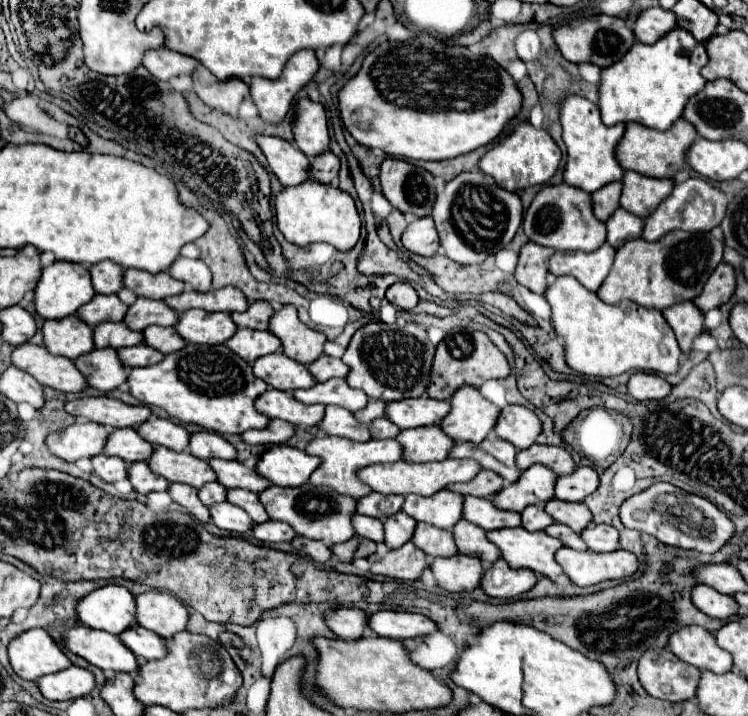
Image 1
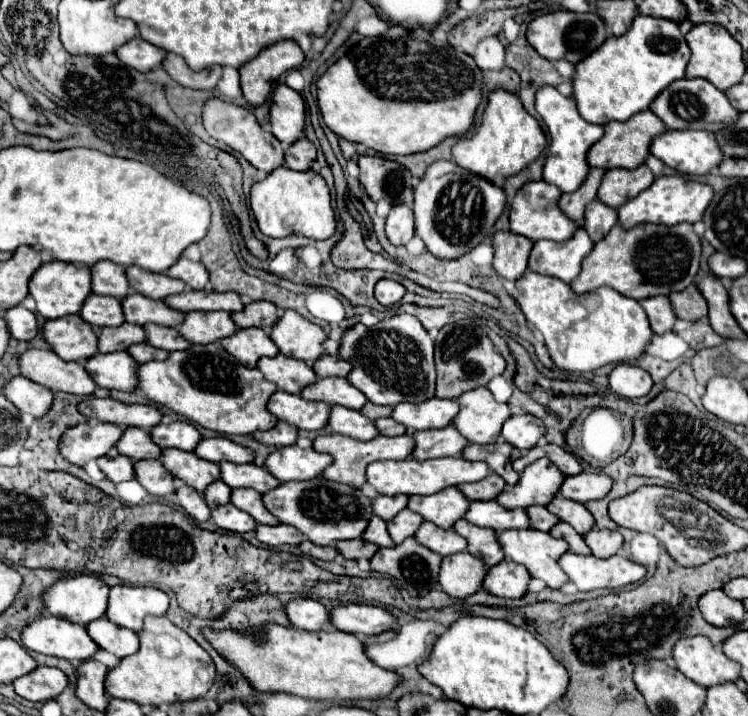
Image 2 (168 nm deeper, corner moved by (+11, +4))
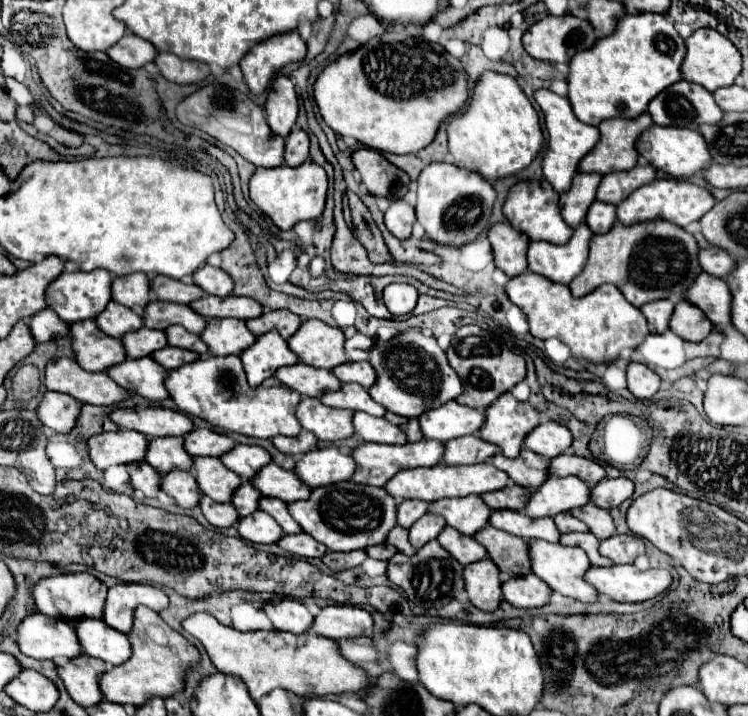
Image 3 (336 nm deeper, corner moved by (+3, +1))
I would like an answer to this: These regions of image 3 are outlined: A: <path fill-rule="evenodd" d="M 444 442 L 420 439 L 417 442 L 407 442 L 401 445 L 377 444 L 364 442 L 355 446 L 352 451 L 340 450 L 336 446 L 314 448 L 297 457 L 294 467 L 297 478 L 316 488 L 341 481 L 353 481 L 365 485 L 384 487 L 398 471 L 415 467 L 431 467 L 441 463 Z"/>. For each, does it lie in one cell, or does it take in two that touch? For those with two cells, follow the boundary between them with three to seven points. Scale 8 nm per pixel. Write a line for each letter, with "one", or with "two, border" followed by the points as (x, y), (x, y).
A: two, border (350, 453), (355, 463), (350, 480)

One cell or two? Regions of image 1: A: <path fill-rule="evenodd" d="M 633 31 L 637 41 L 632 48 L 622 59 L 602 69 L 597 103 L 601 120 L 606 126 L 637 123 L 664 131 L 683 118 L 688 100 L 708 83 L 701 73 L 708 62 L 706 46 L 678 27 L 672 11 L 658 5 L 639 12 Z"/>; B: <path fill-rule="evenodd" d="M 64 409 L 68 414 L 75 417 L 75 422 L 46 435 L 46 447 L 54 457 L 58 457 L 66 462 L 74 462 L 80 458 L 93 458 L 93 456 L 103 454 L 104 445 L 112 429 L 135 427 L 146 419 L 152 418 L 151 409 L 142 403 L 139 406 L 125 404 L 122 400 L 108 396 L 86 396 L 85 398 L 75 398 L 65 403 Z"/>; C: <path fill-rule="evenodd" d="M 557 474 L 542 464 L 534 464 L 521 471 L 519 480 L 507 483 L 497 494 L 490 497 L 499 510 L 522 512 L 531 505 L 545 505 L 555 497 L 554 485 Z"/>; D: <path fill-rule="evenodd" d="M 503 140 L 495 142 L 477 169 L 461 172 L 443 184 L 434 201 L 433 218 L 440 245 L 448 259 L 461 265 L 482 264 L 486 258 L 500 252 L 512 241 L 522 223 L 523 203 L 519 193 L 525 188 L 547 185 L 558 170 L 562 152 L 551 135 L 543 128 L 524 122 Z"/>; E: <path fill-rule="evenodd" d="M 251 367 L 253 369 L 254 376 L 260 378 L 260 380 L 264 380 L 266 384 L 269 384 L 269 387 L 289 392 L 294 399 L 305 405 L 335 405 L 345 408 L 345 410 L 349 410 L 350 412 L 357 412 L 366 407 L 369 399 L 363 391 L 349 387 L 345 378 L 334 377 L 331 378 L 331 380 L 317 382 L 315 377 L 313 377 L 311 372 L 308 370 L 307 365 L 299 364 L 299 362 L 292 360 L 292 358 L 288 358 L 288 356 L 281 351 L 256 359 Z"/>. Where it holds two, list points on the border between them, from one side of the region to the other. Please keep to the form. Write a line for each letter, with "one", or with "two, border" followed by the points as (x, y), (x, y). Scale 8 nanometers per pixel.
A: two, border (678, 28), (673, 28), (651, 44), (637, 41)
B: two, border (76, 420), (96, 421), (113, 428)
C: one
D: two, border (477, 169), (479, 168), (489, 175), (501, 187), (518, 193)
E: two, border (317, 382), (310, 387), (296, 388), (290, 392)

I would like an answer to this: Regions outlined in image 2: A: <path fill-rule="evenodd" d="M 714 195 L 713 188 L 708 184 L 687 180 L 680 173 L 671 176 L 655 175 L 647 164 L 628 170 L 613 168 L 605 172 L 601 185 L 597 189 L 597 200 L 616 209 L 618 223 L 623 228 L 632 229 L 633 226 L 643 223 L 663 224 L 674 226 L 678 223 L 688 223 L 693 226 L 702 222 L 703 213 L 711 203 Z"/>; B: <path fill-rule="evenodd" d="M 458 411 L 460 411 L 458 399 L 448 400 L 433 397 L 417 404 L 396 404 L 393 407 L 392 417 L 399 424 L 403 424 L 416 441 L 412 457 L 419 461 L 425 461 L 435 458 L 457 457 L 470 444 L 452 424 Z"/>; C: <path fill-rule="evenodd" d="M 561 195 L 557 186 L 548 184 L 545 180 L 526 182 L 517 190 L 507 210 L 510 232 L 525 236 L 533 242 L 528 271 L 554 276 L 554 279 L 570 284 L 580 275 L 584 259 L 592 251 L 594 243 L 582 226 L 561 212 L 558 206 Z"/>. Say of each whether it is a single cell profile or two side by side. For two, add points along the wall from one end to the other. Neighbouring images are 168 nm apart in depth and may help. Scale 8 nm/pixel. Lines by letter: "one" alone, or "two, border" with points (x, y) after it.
A: two, border (655, 178), (647, 187), (615, 208)
B: two, border (451, 424), (445, 427), (416, 431), (411, 434)
C: two, border (578, 225), (567, 239), (562, 241), (538, 239), (533, 243)

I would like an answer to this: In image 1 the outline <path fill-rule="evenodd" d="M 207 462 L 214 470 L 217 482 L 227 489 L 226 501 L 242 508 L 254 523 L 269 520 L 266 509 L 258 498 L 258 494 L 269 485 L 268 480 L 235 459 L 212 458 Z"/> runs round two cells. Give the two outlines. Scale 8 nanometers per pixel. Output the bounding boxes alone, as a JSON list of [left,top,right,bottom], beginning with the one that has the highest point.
[[207,458,269,494],[226,488,269,524]]

